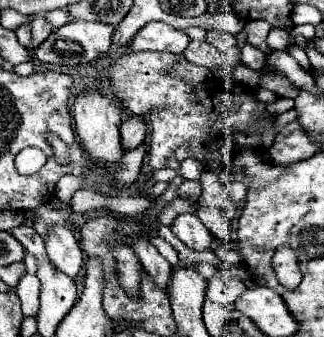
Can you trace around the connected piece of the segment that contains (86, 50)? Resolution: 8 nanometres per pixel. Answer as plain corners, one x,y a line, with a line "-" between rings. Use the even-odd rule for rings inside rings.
74,20
56,28
38,48
36,58
56,66
76,66
106,54
112,44
114,26

